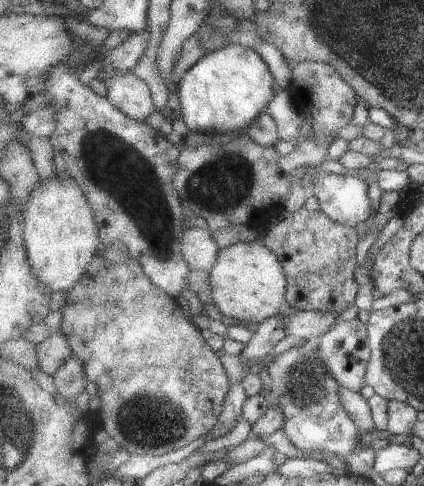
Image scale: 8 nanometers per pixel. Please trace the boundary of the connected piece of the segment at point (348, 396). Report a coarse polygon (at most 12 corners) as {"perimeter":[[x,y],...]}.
{"perimeter":[[342,387],[340,401],[363,439],[377,434],[370,405],[361,393]]}

